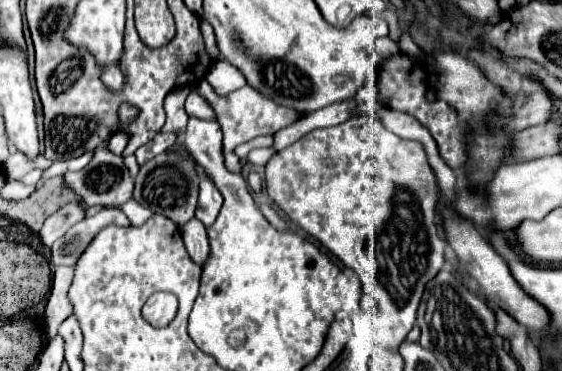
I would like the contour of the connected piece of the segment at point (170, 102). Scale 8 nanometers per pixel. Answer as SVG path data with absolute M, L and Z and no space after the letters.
M183 85L165 97L165 115L167 115L165 131L177 131L179 135L183 135L187 123L187 113L183 109L183 103L187 95L189 95L189 87Z

